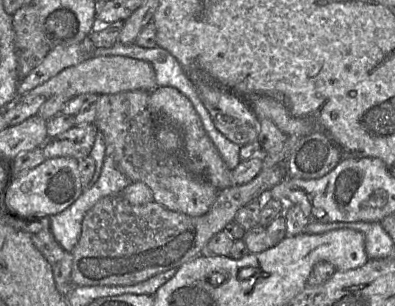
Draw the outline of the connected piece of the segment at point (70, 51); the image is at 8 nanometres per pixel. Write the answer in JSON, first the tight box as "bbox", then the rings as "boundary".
{"bbox":[18,36,95,95],"boundary":[[[90,36],[77,44],[50,49],[43,61],[20,80],[18,95],[33,90],[68,67],[93,58],[95,49]]]}

